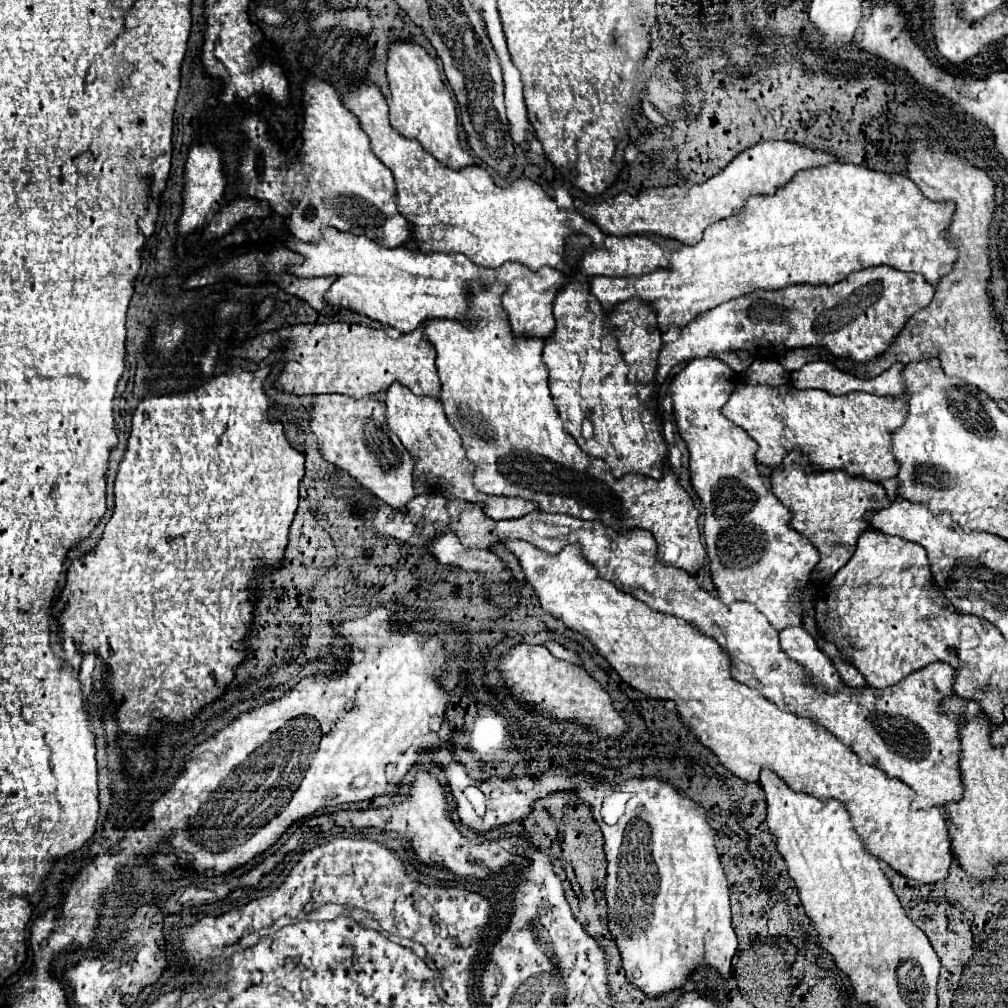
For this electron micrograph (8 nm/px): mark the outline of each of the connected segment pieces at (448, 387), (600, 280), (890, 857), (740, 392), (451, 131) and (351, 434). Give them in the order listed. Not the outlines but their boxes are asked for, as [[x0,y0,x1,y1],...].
[[424,283,706,575],[592,163,958,331],[506,541,952,883],[722,385,908,481],[386,41,472,169],[310,395,416,511]]

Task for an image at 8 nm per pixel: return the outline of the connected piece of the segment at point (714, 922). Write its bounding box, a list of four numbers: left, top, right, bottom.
[576,779,738,997]

